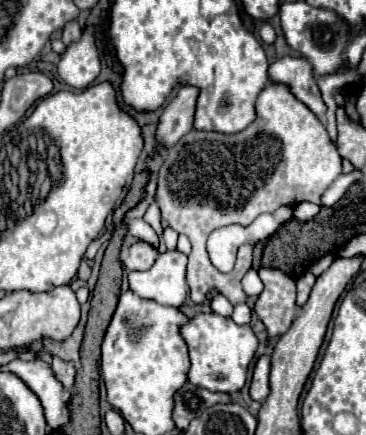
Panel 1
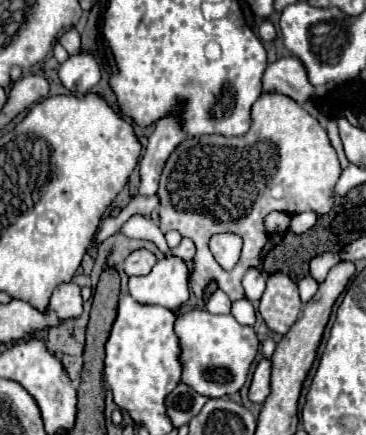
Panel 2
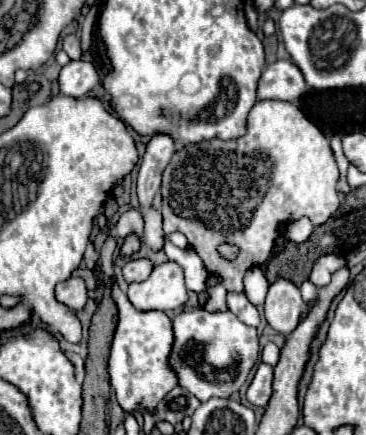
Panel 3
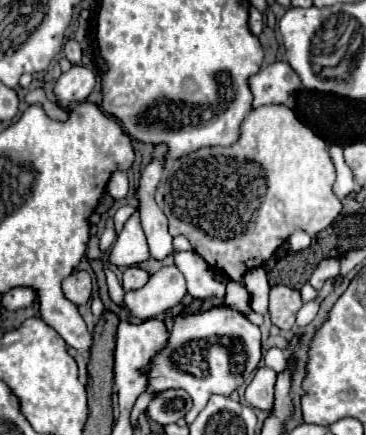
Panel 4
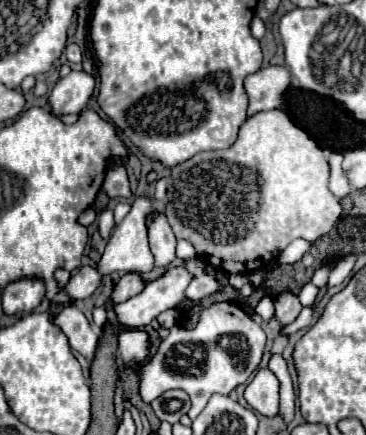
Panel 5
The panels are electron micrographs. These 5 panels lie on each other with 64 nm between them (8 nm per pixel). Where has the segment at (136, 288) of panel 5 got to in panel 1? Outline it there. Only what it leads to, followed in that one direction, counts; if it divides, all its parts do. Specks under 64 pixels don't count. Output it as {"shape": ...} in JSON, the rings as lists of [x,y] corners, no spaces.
{"shape":[[[138,240],[128,248],[128,254],[124,256],[122,264],[128,270],[148,270],[154,264],[156,256],[158,256],[158,248],[156,246],[148,244],[144,240]]]}

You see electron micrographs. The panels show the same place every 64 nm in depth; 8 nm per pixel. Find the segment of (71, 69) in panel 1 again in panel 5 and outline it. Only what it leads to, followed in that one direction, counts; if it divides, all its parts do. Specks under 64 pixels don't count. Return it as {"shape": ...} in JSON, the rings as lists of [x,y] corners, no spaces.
{"shape":[[[72,70],[68,76],[60,78],[50,94],[50,106],[56,114],[80,112],[86,108],[88,98],[92,96],[96,80],[92,74],[80,70]]]}

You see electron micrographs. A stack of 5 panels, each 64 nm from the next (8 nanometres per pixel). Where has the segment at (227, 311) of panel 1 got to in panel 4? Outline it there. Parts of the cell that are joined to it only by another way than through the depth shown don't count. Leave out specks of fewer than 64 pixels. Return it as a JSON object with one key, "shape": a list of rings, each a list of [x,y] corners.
{"shape":[[[174,250],[172,258],[174,258],[174,264],[180,268],[180,272],[184,274],[188,292],[194,298],[210,298],[210,296],[224,298],[226,286],[222,282],[214,280],[214,272],[212,272],[212,268],[208,268],[208,264],[202,256],[198,256],[194,250],[190,250],[190,252]]]}

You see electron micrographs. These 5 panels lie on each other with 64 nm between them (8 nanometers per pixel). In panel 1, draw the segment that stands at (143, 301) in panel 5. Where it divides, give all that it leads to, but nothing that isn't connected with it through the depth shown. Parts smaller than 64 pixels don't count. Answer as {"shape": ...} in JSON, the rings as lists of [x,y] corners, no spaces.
{"shape":[[[178,250],[162,252],[152,268],[148,270],[130,270],[128,282],[130,290],[138,296],[156,300],[158,304],[166,306],[182,306],[184,298],[188,296],[186,284],[186,262],[188,256]]]}

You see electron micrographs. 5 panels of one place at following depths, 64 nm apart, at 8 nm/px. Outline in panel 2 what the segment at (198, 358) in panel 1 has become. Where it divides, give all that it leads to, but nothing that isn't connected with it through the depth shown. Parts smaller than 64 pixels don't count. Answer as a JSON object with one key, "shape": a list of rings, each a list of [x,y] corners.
{"shape":[[[192,310],[178,316],[174,330],[180,338],[182,348],[180,358],[184,364],[182,372],[184,384],[196,388],[196,392],[210,398],[234,394],[244,386],[250,364],[256,358],[260,346],[252,326],[238,324],[232,314],[218,316],[206,310]]]}

